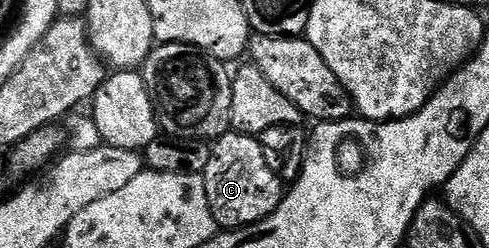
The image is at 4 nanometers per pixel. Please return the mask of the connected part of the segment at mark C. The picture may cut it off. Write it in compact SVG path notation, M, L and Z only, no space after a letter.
M229 131L211 144L209 166L201 174L205 182L205 194L209 198L209 210L213 210L213 218L220 229L230 230L244 228L250 224L261 222L281 203L285 195L284 181L265 162L265 150L259 145L258 139L248 136L246 132Z

